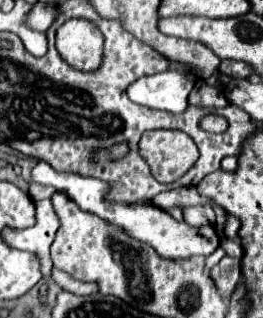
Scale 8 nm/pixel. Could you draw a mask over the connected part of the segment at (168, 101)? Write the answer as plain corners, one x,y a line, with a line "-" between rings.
170,67
168,71
141,77
128,87
128,97
134,103
162,109
170,113
182,113
188,107
188,95
196,85
192,73

